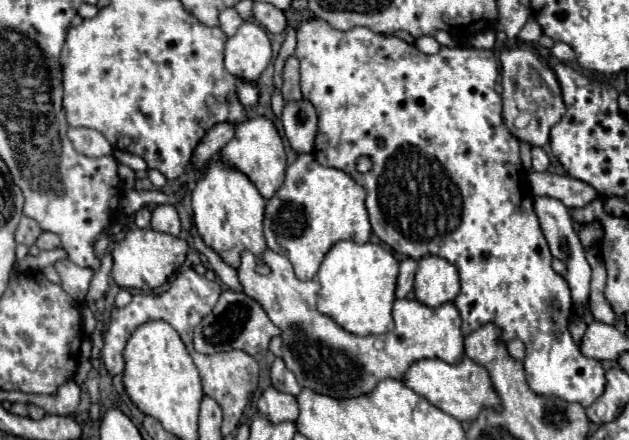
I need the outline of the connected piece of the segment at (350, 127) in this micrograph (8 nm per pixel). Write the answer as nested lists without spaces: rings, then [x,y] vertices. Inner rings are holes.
[[[316,18],[316,20],[300,24],[298,46],[296,46],[294,54],[300,60],[302,96],[318,108],[318,116],[320,116],[316,144],[314,144],[314,158],[322,166],[332,166],[332,168],[346,172],[348,176],[354,178],[356,184],[360,184],[368,192],[366,208],[368,208],[368,214],[370,214],[372,232],[398,254],[410,256],[414,260],[422,258],[426,254],[436,254],[436,256],[446,258],[450,264],[454,264],[458,268],[458,274],[460,274],[460,292],[454,298],[454,304],[456,304],[456,308],[460,310],[460,316],[462,316],[462,334],[468,336],[484,324],[494,324],[494,326],[500,328],[500,340],[502,342],[510,342],[514,338],[522,340],[524,346],[526,346],[524,370],[526,370],[528,386],[536,394],[560,396],[568,402],[578,402],[584,408],[588,408],[604,392],[606,370],[602,368],[600,360],[586,358],[570,336],[568,324],[570,324],[572,314],[574,314],[570,288],[568,288],[568,282],[560,274],[556,274],[550,266],[552,254],[548,250],[544,234],[540,232],[540,224],[536,220],[536,212],[534,212],[534,204],[532,204],[534,196],[532,196],[532,190],[528,186],[526,170],[520,162],[520,148],[518,148],[520,142],[508,132],[504,118],[502,118],[502,98],[494,90],[496,78],[498,78],[498,64],[496,64],[492,50],[476,50],[476,48],[462,48],[460,46],[460,48],[442,48],[438,54],[428,56],[428,54],[420,52],[416,46],[412,46],[412,44],[400,40],[400,38],[376,34],[370,28],[352,28],[348,32],[340,32],[340,30],[332,28],[328,22]],[[376,138],[384,138],[386,146],[380,148]],[[358,156],[368,156],[372,160],[374,168],[368,174],[360,174],[356,170],[356,158]]]

